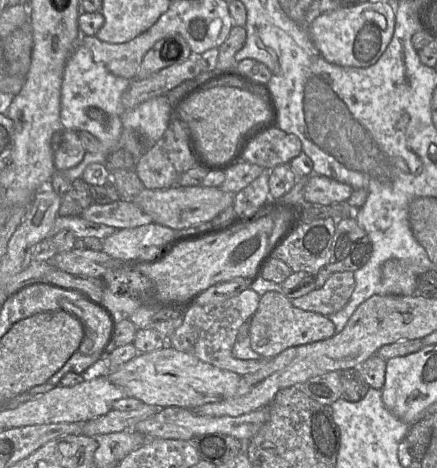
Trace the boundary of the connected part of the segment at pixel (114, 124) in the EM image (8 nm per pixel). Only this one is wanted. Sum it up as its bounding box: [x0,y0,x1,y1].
[60,42,130,182]

